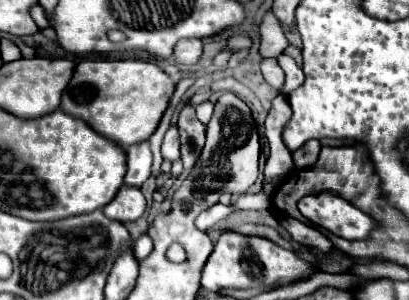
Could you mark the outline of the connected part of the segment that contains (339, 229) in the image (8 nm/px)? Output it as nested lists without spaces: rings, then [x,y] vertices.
[[[309,194],[298,202],[301,214],[315,226],[333,232],[339,238],[365,238],[373,228],[373,220],[359,212],[353,204],[341,202],[335,194]]]

